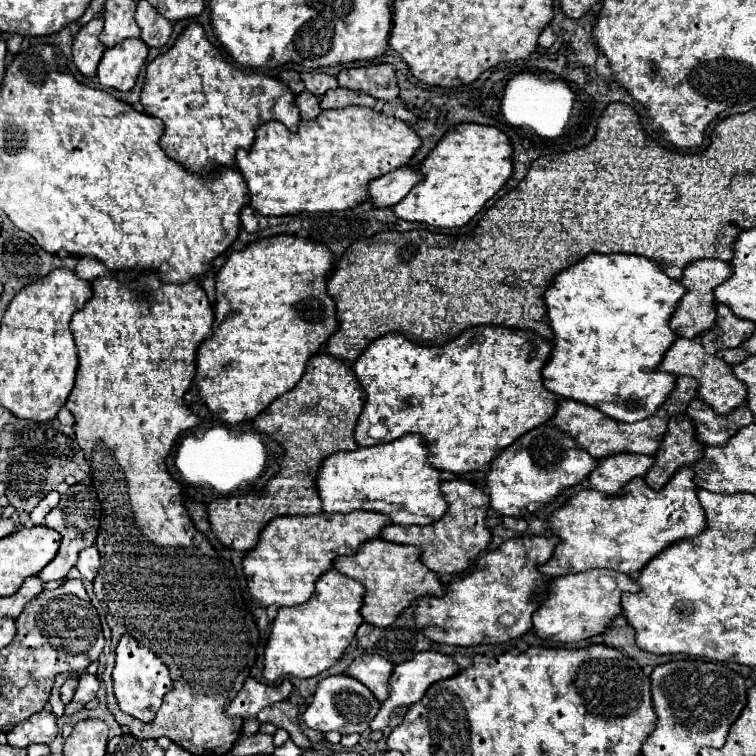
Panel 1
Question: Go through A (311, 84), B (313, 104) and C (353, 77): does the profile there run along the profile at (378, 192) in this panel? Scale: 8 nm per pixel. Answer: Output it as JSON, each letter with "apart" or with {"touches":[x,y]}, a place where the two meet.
{"A":"apart","B":"apart","C":"apart"}

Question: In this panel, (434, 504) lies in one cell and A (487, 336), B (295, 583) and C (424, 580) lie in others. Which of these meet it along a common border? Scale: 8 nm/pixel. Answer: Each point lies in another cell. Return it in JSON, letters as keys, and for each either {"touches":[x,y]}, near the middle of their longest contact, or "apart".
{"A":{"touches":[403,435]},"B":{"touches":[360,509]},"C":"apart"}

